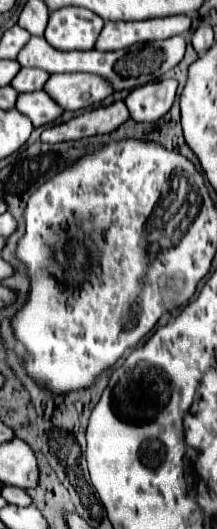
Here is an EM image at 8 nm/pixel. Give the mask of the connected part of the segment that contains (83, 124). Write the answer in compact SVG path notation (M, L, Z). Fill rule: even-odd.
M114 102L104 108L96 108L90 112L84 112L64 124L50 126L42 132L42 142L66 142L66 140L80 140L90 138L98 134L108 134L116 130L120 124L124 124L130 118L130 112L124 102Z

